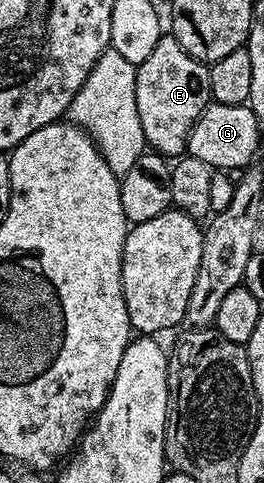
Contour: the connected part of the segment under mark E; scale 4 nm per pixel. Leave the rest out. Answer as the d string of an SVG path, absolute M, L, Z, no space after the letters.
M170 33L160 35L157 45L153 45L153 53L138 64L135 72L137 117L141 117L141 129L152 152L164 157L179 157L186 152L187 138L197 117L212 102L210 72L208 64L194 59Z

